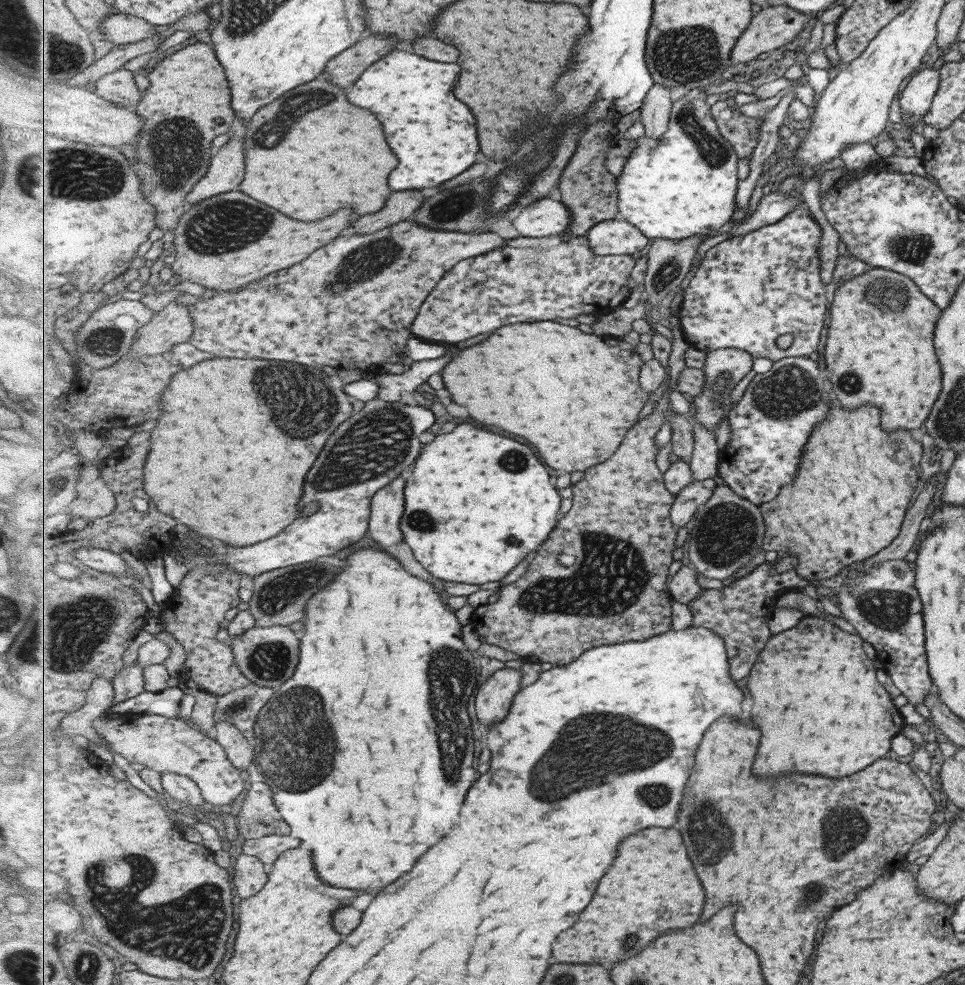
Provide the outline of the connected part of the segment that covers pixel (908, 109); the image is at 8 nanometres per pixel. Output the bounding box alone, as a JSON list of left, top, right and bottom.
[899,66,941,131]

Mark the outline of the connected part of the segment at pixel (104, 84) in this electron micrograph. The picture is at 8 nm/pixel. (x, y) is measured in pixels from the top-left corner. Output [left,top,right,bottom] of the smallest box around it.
[95,69,144,108]

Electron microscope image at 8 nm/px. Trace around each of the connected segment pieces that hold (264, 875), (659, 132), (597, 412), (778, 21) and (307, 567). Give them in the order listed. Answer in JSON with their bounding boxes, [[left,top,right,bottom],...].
[[234,852,269,901],[641,83,677,140],[444,320,653,474],[732,4,810,64],[250,562,342,626]]

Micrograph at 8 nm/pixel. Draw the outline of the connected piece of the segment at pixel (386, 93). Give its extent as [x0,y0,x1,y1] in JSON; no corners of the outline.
[350,52,480,190]

